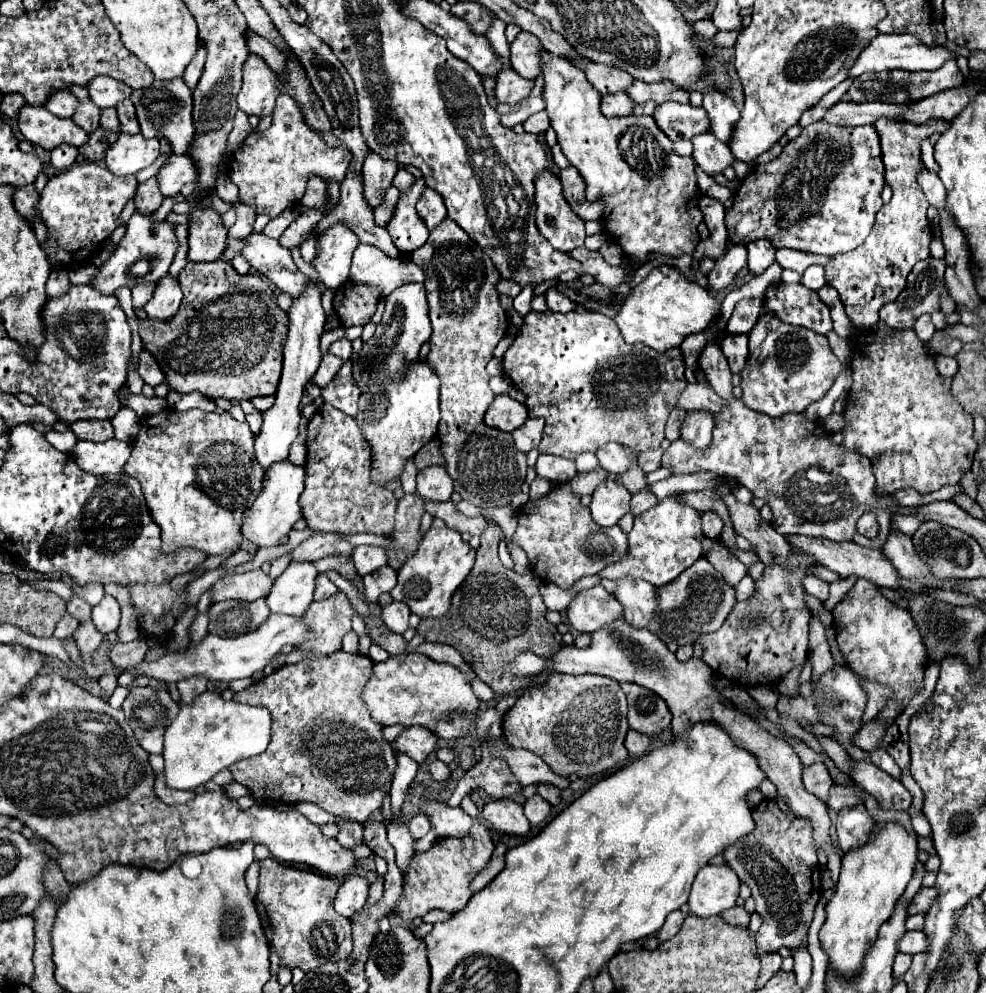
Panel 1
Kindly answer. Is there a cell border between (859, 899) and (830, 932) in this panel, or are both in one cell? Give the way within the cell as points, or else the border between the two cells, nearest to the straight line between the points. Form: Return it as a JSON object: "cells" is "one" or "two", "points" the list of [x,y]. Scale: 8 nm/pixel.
{"cells":"one","points":[[841,913]]}

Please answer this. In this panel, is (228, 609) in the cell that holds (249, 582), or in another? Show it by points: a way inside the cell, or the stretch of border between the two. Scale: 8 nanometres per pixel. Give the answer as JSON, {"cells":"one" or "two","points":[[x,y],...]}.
{"cells":"two","points":[[212,603],[230,599],[254,602],[259,598],[265,598]]}

